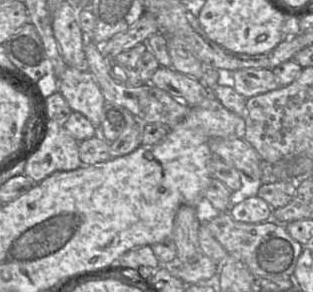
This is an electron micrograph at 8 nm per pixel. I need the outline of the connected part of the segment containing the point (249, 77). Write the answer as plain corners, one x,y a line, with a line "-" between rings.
240,69
232,72
232,78
232,87
246,99
280,87
271,69

